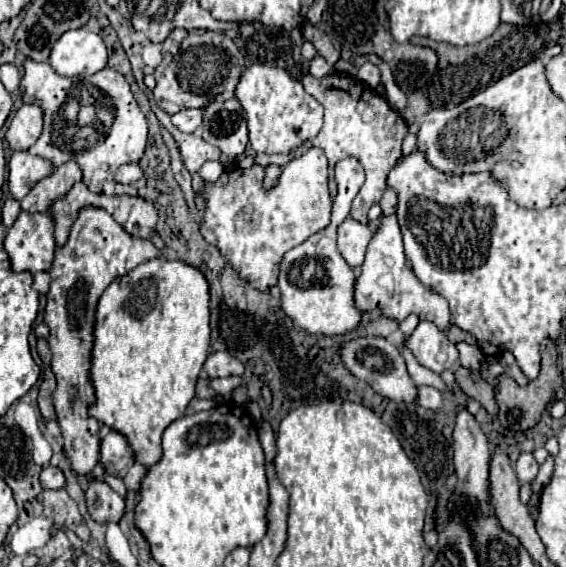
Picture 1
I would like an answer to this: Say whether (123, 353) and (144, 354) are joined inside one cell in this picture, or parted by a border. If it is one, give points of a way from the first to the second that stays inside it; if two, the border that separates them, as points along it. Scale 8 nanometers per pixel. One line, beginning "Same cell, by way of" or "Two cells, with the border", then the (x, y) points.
Same cell, by way of (125, 360)

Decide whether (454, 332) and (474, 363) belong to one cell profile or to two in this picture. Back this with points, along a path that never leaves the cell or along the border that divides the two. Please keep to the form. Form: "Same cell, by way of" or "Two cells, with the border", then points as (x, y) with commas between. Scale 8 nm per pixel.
Two cells, with the border (456, 345), (458, 342), (467, 342), (468, 344), (477, 345)

